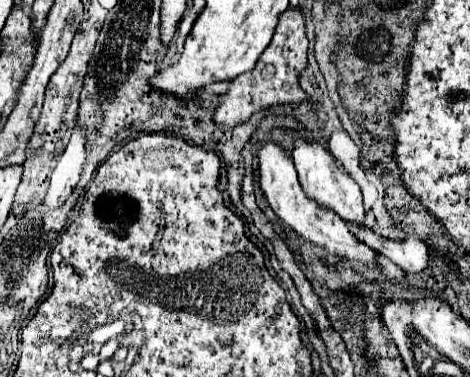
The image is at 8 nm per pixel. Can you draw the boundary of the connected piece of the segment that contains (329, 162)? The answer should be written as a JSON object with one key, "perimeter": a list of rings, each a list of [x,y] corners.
{"perimeter":[[[296,139],[294,149],[292,149],[292,159],[294,159],[296,171],[298,171],[300,183],[306,191],[306,195],[310,195],[310,199],[332,209],[338,217],[342,217],[348,223],[364,223],[364,207],[362,207],[360,185],[348,173],[338,169],[336,159],[332,157],[332,153],[326,147],[322,147],[320,143]]]}

